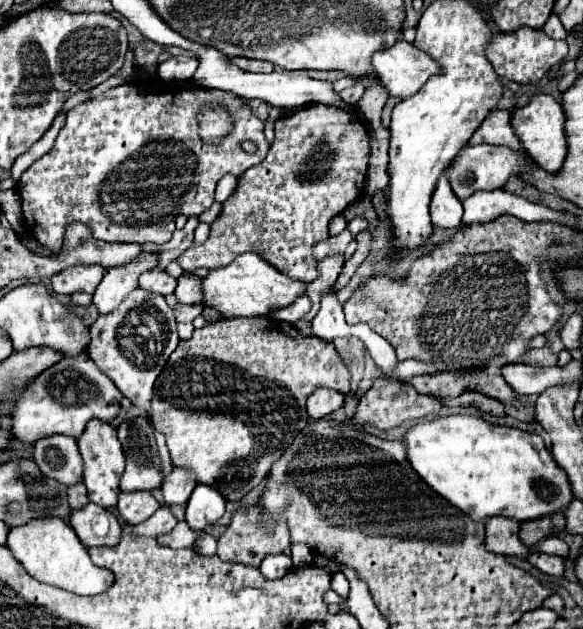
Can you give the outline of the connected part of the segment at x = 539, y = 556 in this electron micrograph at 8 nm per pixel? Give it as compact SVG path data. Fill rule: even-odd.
M537 547L531 549L531 555L529 555L529 563L533 567L537 567L539 571L547 573L547 575L555 575L555 577L563 577L563 559L561 557L555 557L555 555L545 555L541 553Z

